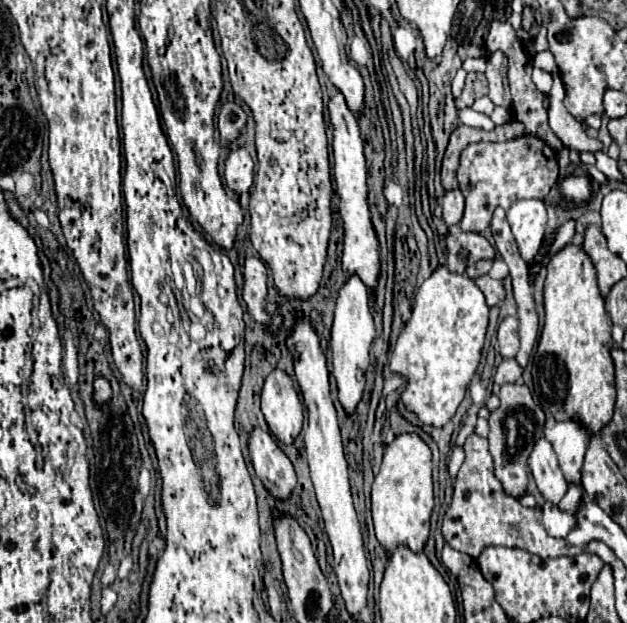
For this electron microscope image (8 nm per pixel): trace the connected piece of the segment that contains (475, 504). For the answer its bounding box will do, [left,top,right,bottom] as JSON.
[443,433,583,559]

